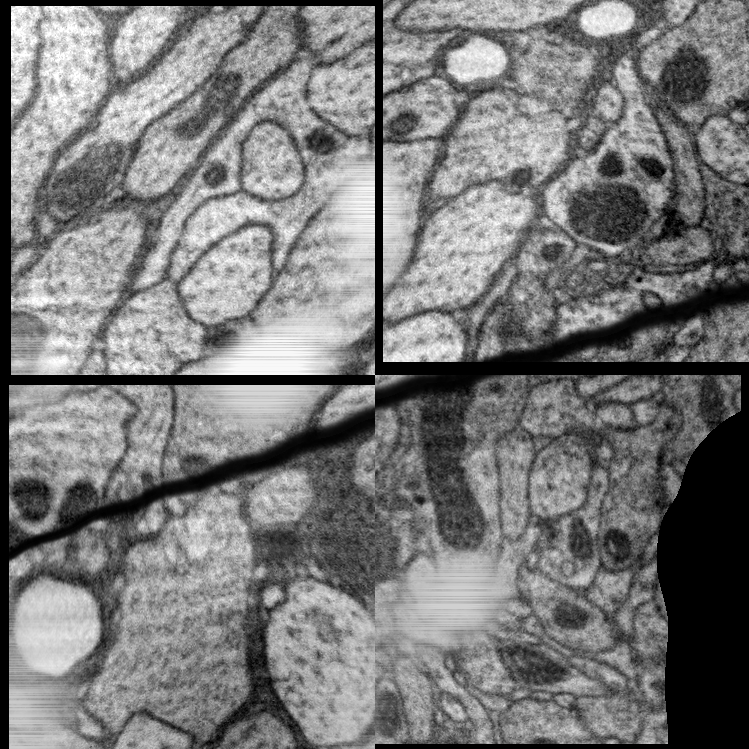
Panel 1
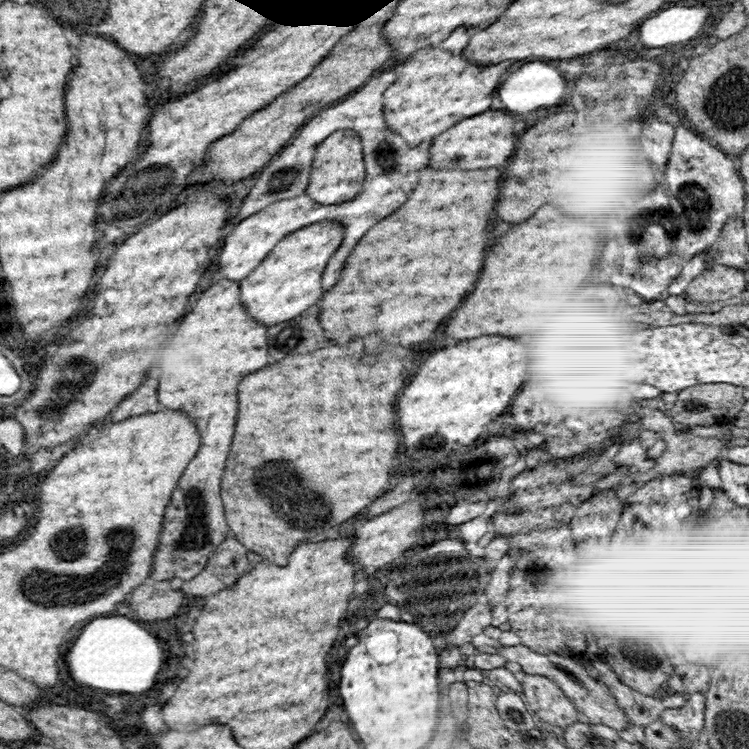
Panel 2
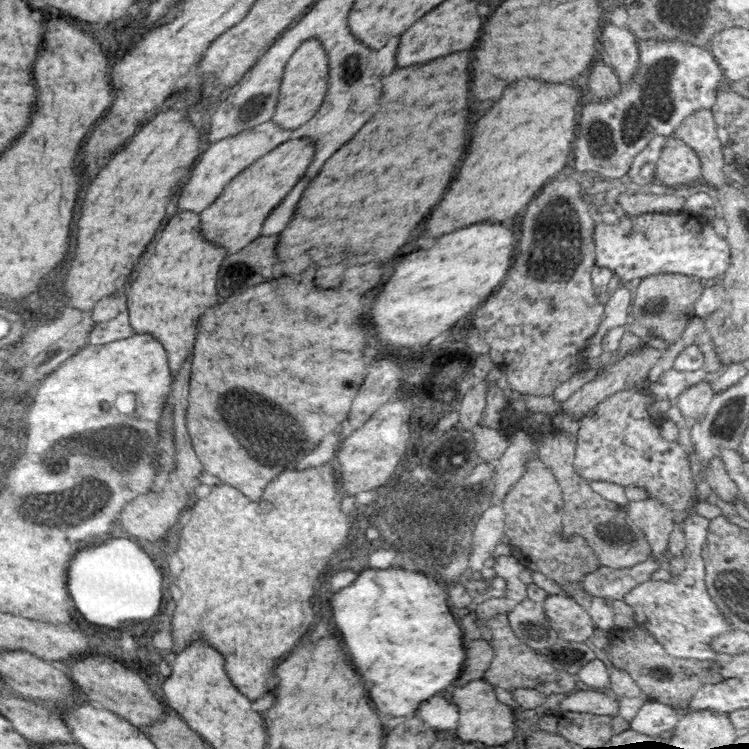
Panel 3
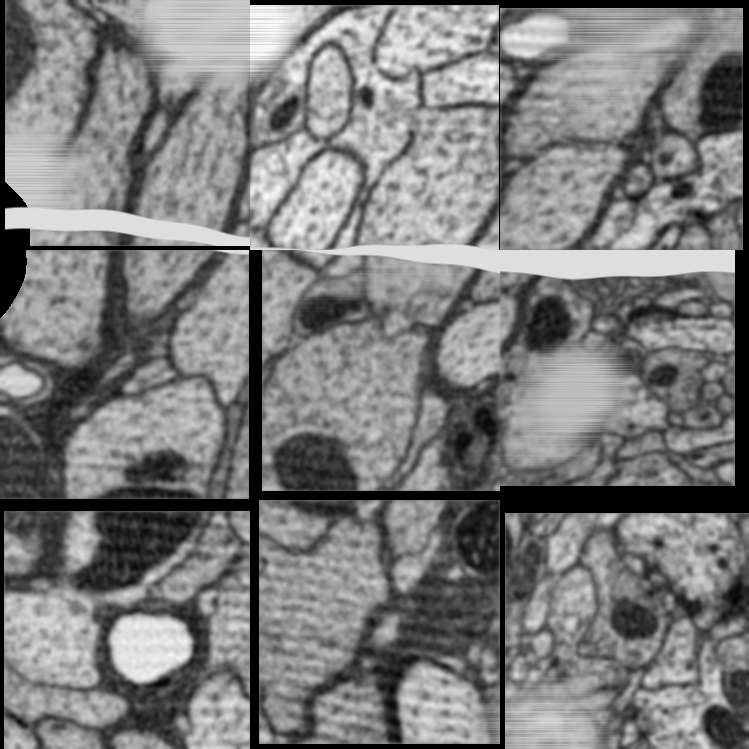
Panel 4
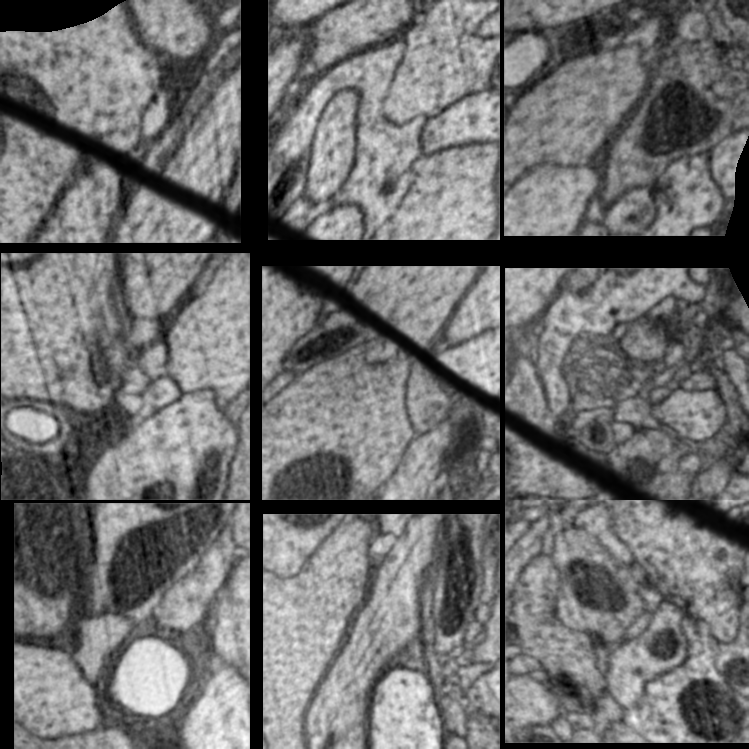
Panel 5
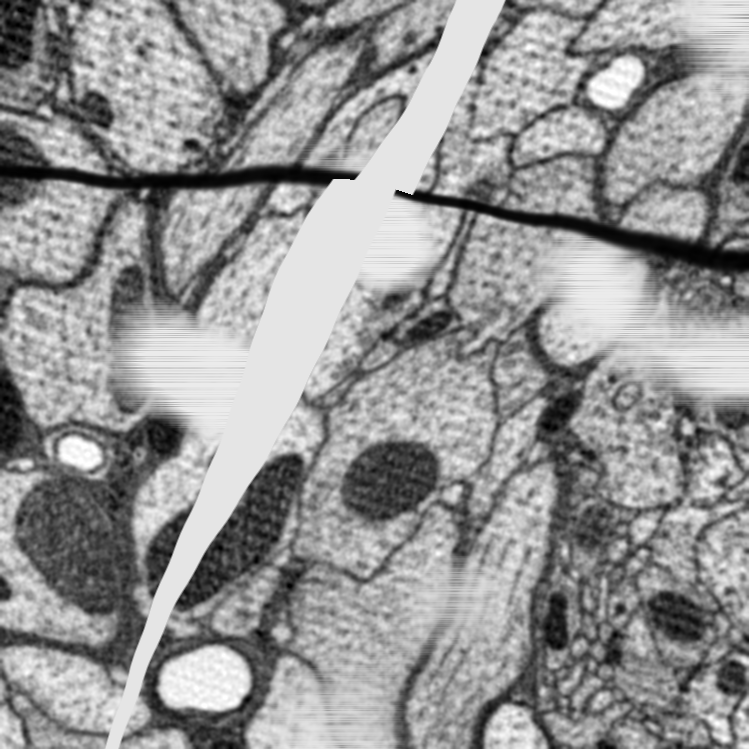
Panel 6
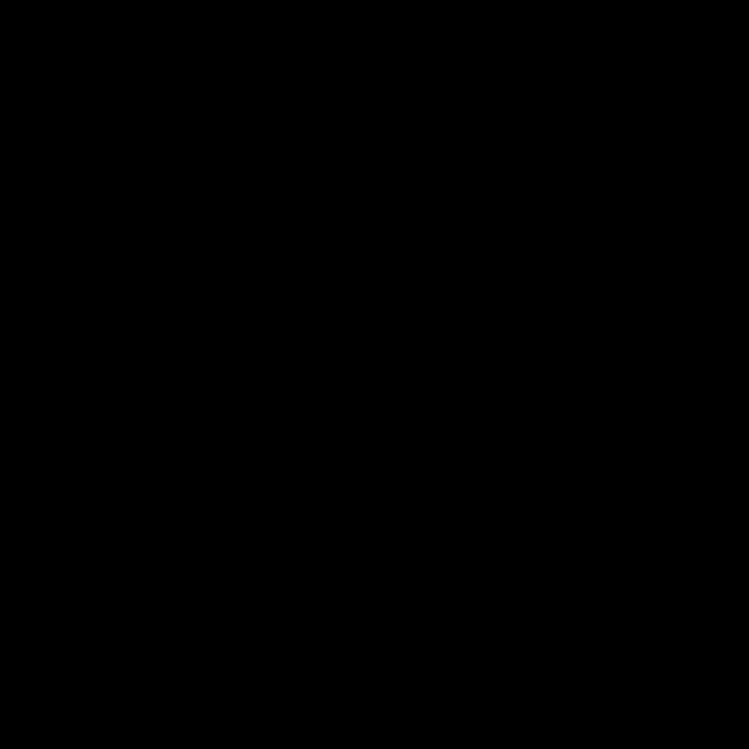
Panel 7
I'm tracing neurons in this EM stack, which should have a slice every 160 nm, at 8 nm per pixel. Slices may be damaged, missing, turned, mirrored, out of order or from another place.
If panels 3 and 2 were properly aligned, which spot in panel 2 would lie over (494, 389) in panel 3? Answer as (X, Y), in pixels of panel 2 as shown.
(531, 483)

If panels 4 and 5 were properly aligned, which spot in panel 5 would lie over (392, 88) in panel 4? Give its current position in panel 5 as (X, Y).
(379, 152)

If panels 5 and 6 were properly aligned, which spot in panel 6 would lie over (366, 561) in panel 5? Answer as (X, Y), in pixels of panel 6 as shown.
(441, 572)

